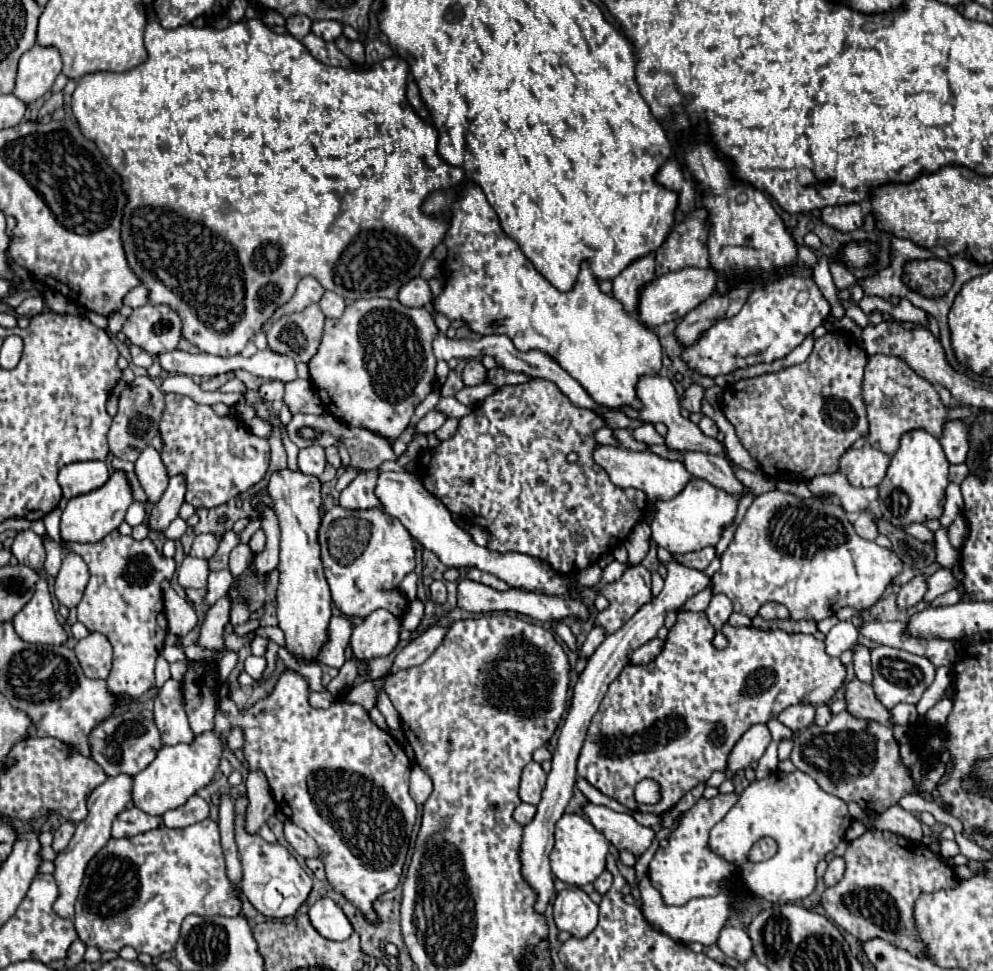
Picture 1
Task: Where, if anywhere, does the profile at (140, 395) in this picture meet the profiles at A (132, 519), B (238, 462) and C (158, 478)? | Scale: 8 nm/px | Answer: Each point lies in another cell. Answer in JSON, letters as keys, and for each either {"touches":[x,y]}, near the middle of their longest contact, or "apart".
{"A":"apart","B":{"touches":[162,414]},"C":{"touches":[141,453]}}

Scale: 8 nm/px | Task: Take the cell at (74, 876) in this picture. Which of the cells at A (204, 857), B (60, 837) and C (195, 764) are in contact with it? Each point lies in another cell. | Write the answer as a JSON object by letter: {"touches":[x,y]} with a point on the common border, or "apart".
{"A":{"touches":[83,877]},"B":{"touches":[69,841]},"C":{"touches":[132,789]}}

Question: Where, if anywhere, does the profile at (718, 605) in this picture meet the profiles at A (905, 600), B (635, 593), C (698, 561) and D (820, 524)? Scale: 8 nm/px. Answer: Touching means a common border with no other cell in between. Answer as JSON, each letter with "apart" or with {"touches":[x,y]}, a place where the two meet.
{"A":"apart","B":"apart","C":"apart","D":{"touches":[727,598]}}

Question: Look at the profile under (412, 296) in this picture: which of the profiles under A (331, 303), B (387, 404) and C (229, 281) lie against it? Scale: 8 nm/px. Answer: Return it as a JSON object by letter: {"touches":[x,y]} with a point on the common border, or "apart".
{"A":"apart","B":{"touches":[408,306]},"C":{"touches":[405,283]}}

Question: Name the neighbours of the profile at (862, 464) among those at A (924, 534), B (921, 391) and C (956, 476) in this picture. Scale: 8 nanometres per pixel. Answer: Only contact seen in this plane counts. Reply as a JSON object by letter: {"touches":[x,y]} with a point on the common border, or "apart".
{"A":"apart","B":{"touches":[878,449]},"C":"apart"}

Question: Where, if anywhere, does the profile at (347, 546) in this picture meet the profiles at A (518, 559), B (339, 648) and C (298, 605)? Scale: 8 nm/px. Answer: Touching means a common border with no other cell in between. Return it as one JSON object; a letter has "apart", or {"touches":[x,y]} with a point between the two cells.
{"A":{"touches":[399,520]},"B":{"touches":[344,615]},"C":{"touches":[322,560]}}

